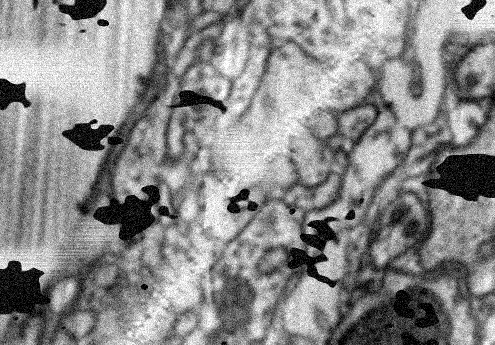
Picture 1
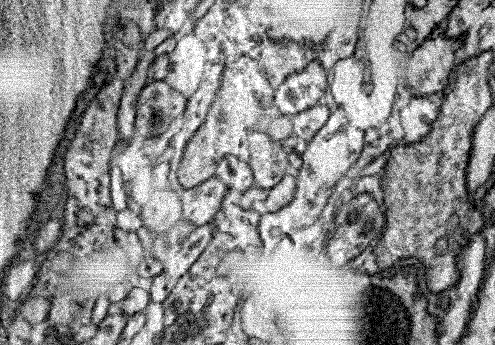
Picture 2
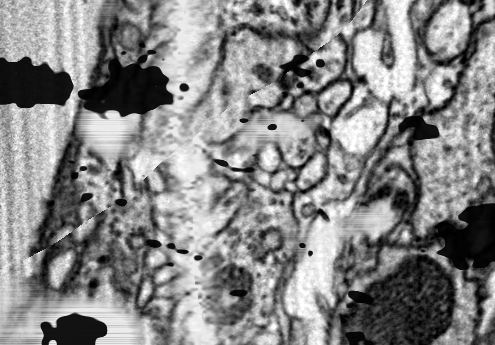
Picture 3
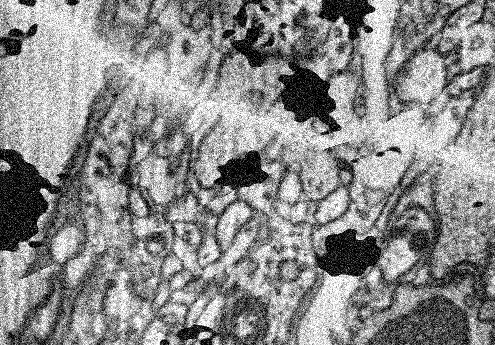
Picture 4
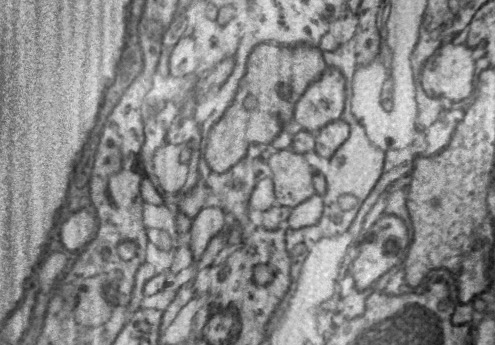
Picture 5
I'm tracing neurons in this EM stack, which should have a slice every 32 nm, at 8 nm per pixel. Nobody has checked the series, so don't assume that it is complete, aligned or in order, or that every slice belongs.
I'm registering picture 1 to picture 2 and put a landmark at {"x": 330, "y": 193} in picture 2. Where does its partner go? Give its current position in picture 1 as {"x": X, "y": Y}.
{"x": 376, "y": 194}

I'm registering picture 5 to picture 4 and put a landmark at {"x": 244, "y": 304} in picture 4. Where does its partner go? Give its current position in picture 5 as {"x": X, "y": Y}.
{"x": 217, "y": 309}

